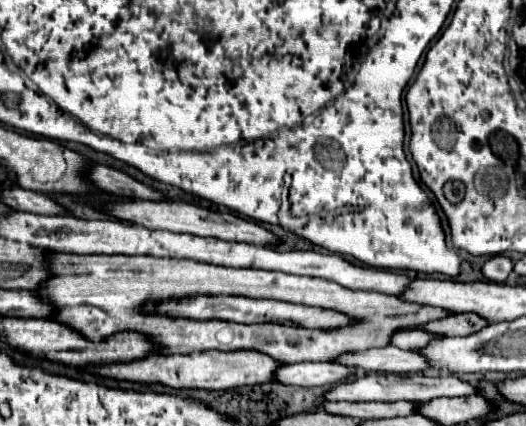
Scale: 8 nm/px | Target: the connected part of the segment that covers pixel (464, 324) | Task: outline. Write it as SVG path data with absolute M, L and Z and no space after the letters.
M449 314L447 318L439 318L435 322L427 322L427 326L403 326L399 330L423 330L439 336L465 336L473 334L487 326L487 320L477 314Z

